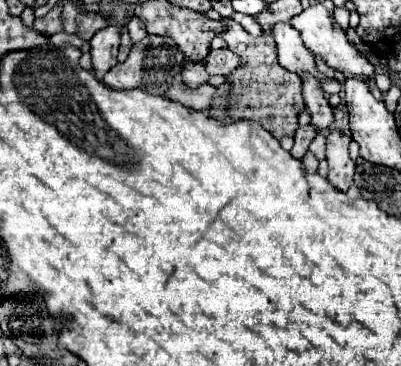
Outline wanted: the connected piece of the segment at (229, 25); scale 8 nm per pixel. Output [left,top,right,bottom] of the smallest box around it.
[208,17,304,139]

